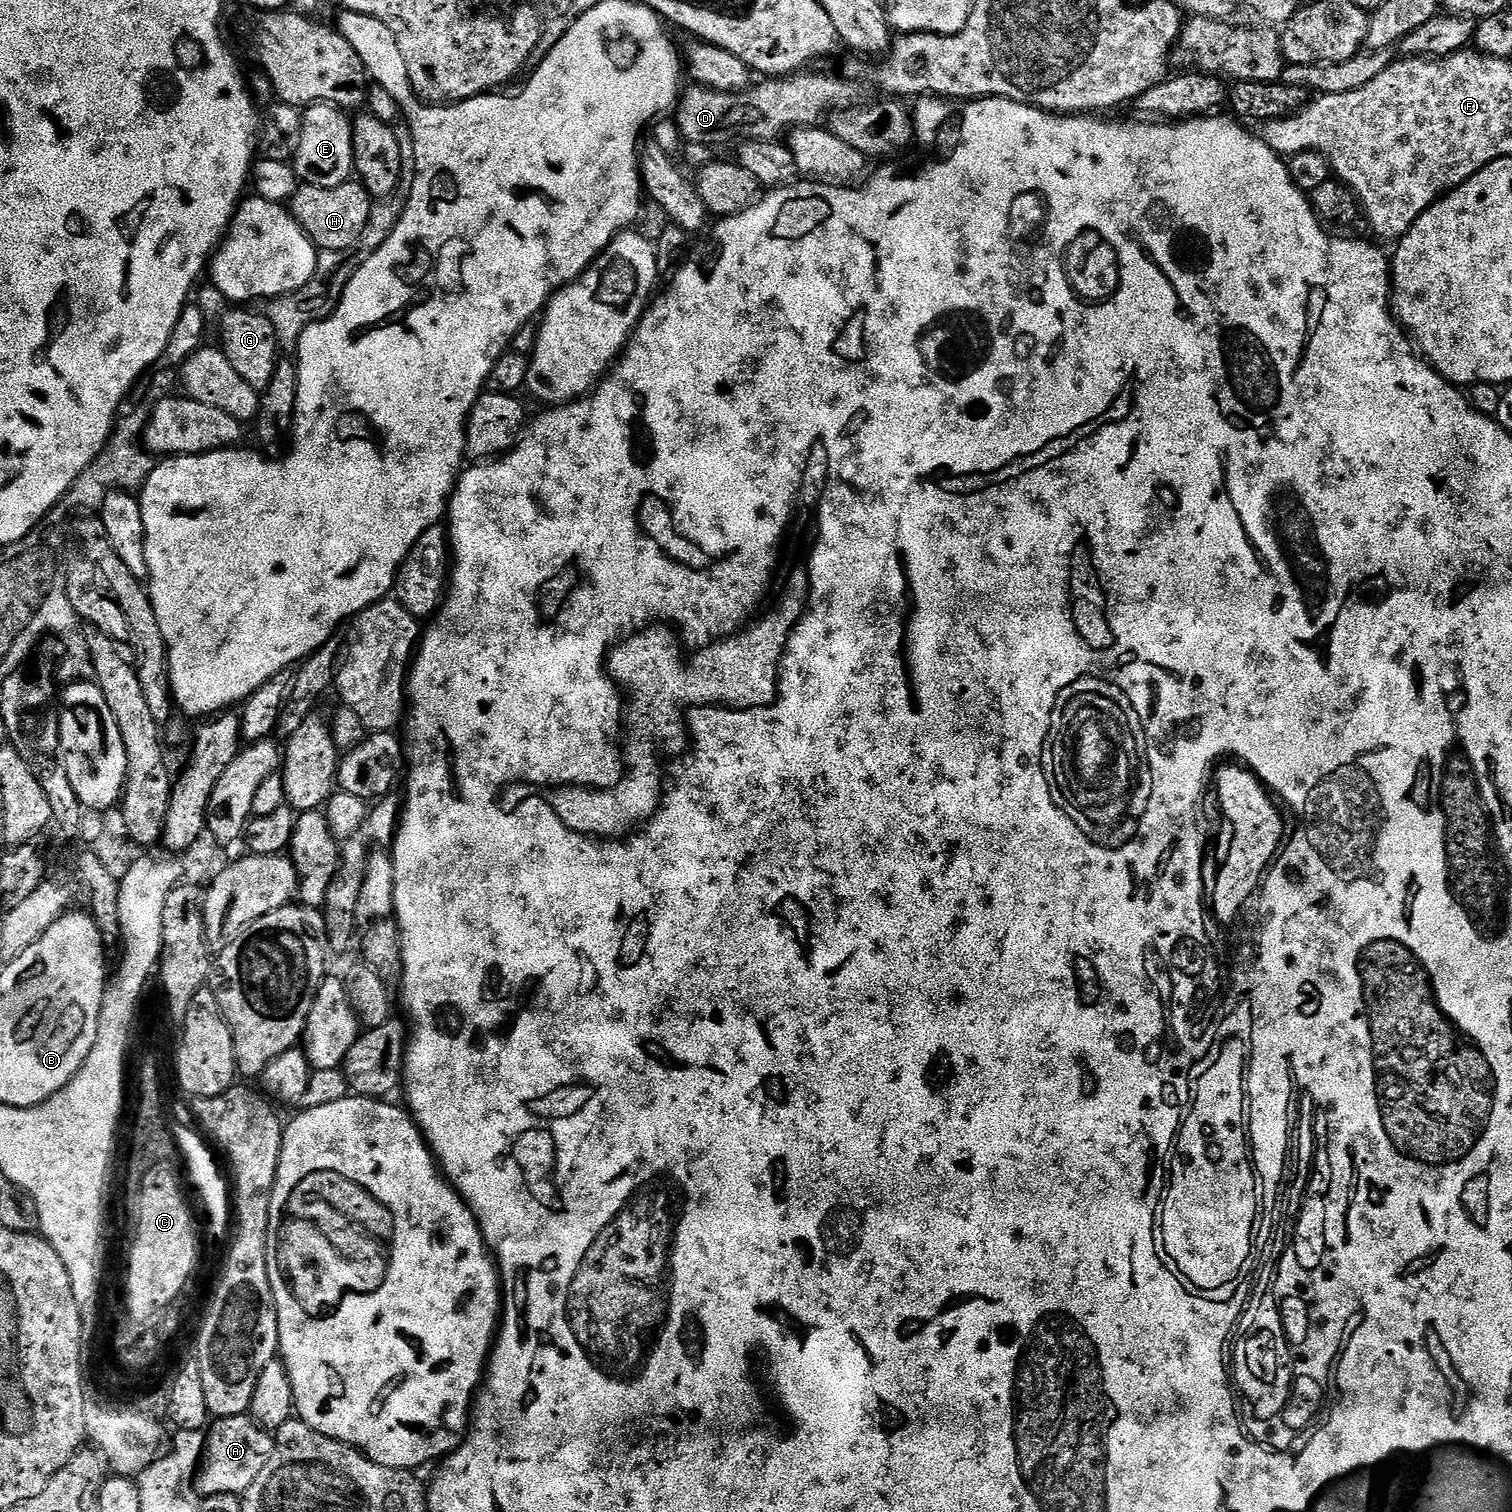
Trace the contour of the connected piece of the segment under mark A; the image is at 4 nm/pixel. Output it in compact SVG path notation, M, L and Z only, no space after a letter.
M248 1414L221 1416L215 1423L206 1432L203 1457L195 1475L195 1491L204 1498L217 1496L223 1492L232 1495L242 1494L251 1486L254 1478L262 1474L262 1466L270 1462L274 1443L273 1433L269 1429L261 1428Z

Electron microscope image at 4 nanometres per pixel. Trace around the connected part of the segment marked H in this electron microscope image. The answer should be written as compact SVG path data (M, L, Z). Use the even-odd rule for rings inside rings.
M349 182L333 188L301 183L292 195L290 211L292 217L304 227L305 234L312 239L317 249L345 252L348 248L355 248L362 238L362 230L366 230L370 222L373 203L373 196L359 182Z

